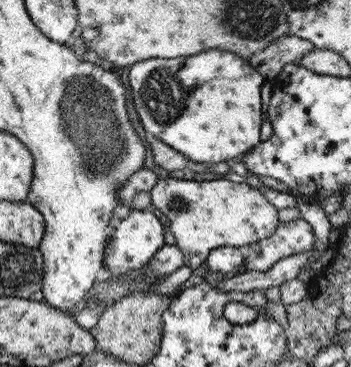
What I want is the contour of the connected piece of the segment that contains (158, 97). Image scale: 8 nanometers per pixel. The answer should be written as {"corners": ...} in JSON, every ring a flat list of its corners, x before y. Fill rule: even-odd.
{"corners":[[203,50,185,58,140,60,130,64,127,76,143,129,193,162,230,162,260,141,259,90,265,78,231,52]]}

